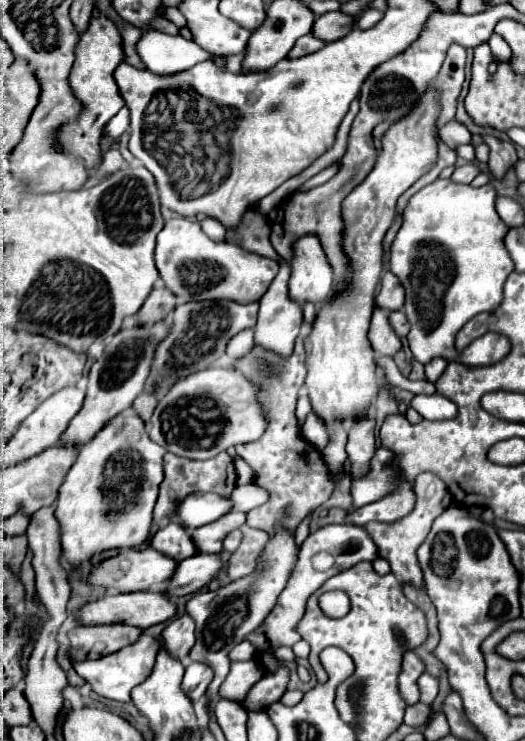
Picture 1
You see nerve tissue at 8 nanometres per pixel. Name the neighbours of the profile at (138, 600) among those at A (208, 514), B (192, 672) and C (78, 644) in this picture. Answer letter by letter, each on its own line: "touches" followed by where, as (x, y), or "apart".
A: apart
B: apart
C: touches (112, 622)

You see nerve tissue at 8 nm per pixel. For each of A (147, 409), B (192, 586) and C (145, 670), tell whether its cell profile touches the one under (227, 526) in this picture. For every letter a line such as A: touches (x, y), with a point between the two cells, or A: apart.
A: apart
B: touches (208, 552)
C: apart

